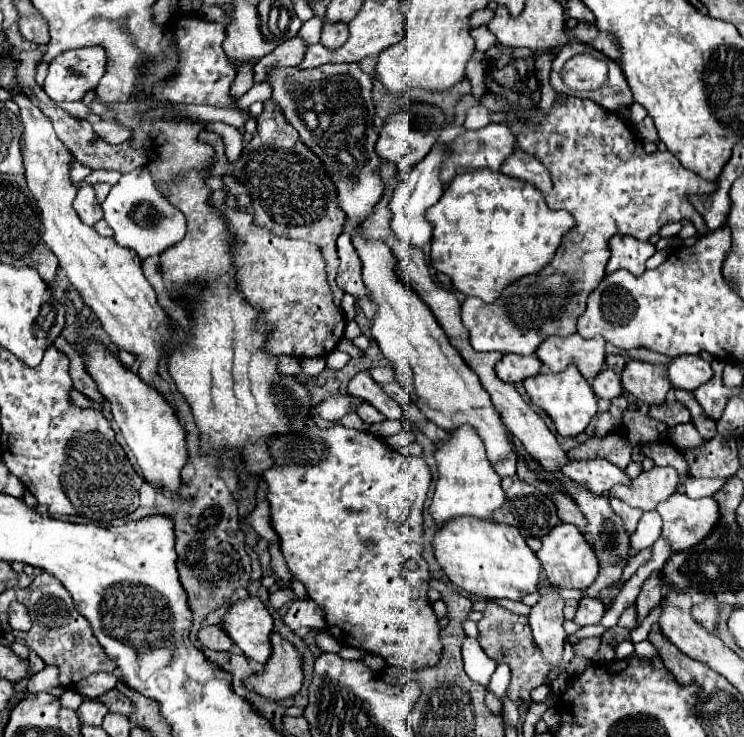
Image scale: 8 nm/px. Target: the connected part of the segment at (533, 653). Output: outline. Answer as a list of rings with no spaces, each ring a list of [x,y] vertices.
[[[486,601],[486,607],[482,613],[484,613],[484,617],[478,621],[478,631],[480,631],[478,643],[480,643],[482,651],[488,657],[492,657],[494,661],[498,661],[498,657],[500,657],[500,661],[508,663],[508,667],[512,669],[508,697],[514,701],[518,697],[524,701],[524,705],[530,705],[532,703],[532,697],[530,697],[532,689],[536,689],[538,685],[544,685],[544,681],[550,675],[550,669],[546,669],[546,663],[542,661],[542,657],[538,657],[538,647],[534,645],[528,617],[514,615],[508,609],[500,607],[496,601]]]

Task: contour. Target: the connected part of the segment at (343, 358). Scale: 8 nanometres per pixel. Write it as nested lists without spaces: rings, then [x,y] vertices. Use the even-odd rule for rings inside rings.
[[[335,349],[330,355],[326,356],[326,367],[332,370],[340,370],[350,359],[351,357],[348,354]]]

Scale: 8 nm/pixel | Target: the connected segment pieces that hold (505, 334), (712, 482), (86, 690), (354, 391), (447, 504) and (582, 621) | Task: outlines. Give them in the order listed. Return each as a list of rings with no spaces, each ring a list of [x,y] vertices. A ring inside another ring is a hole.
[[[558,95],[552,109],[544,113],[540,107],[530,111],[524,127],[518,135],[518,149],[536,155],[548,169],[554,181],[554,191],[546,197],[550,209],[568,211],[576,225],[564,235],[554,259],[542,267],[538,273],[524,275],[518,281],[504,287],[502,295],[494,303],[484,303],[478,297],[466,297],[462,303],[462,323],[470,333],[470,343],[476,351],[500,351],[532,355],[538,345],[556,335],[570,337],[576,333],[576,321],[586,311],[588,295],[604,279],[604,267],[610,257],[608,241],[616,233],[630,233],[638,241],[648,241],[668,223],[692,223],[700,233],[706,229],[702,215],[694,209],[690,195],[706,195],[718,189],[718,181],[708,181],[698,173],[684,169],[670,151],[646,153],[642,141],[636,137],[634,129],[618,115],[590,99],[568,97],[562,103]]]
[[[688,477],[685,481],[686,494],[692,499],[713,496],[727,482],[727,478],[696,479]]]
[[[96,673],[96,675],[90,675],[86,677],[82,683],[78,683],[74,689],[84,695],[84,697],[98,697],[98,695],[104,695],[106,691],[112,691],[116,685],[118,685],[120,677],[114,675],[114,673]]]
[[[360,371],[350,383],[348,383],[348,393],[350,395],[358,395],[358,397],[364,397],[370,405],[374,405],[382,415],[386,415],[388,419],[404,419],[404,413],[402,413],[402,407],[392,401],[384,391],[382,387],[372,379],[370,371]]]
[[[462,427],[458,433],[450,433],[448,439],[438,447],[438,483],[430,503],[430,515],[436,525],[442,527],[454,517],[460,515],[476,515],[478,519],[492,519],[492,513],[502,507],[506,501],[504,491],[500,487],[500,475],[492,469],[482,439],[474,429]]]
[[[582,599],[580,607],[576,611],[574,623],[580,625],[580,627],[596,625],[596,623],[600,623],[604,611],[606,611],[606,607],[604,607],[604,603],[600,599]]]

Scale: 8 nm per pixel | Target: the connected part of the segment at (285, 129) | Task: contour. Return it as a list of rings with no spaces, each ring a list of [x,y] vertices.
[[[268,99],[264,103],[264,111],[258,117],[258,131],[254,135],[254,139],[244,147],[240,159],[236,163],[228,163],[224,155],[220,155],[220,161],[216,163],[214,175],[216,179],[224,173],[232,173],[240,183],[244,183],[250,189],[250,197],[252,197],[252,207],[254,207],[254,225],[256,227],[264,227],[266,231],[270,231],[276,237],[286,237],[286,239],[306,239],[314,245],[320,247],[322,257],[326,261],[326,273],[328,273],[328,283],[332,287],[332,295],[334,295],[334,305],[340,309],[340,301],[344,291],[336,285],[336,271],[338,271],[338,255],[336,255],[336,239],[342,231],[344,225],[344,213],[338,209],[334,211],[334,183],[330,181],[330,177],[326,177],[326,173],[322,173],[322,163],[318,161],[318,157],[314,157],[314,153],[310,153],[310,149],[306,149],[306,145],[302,145],[298,133],[294,133],[294,129],[290,129],[290,125],[284,121],[284,117],[278,113],[278,107]]]

